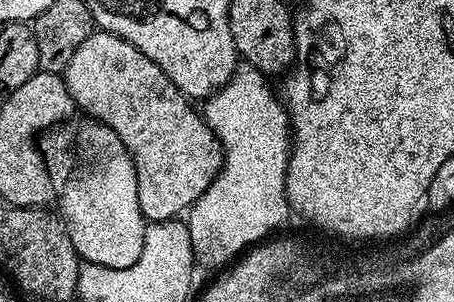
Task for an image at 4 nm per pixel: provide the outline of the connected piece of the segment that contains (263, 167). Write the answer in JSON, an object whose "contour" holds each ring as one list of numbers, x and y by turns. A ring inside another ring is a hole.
{"contour":[[243,61,237,62,234,73,230,77,230,81,226,81,226,85,222,85,222,89,218,89,209,95,202,103,202,114,204,122,208,124,208,128,216,134,216,139,220,142,220,148,224,150,224,164,220,166,220,172,214,177,214,181,206,189,206,193,202,193,202,197,198,197,198,201,193,203,186,215,188,232,192,238,192,249,197,260,200,259,208,267,223,268,225,265,231,264,241,253,248,250,249,247,267,240,269,236,276,231,290,216,290,208,288,206,288,194,286,193,286,173,288,172,288,159,292,155,292,121,288,118,288,108,284,106,281,96,276,95,268,88,269,80,258,69,254,69,254,65]]}

